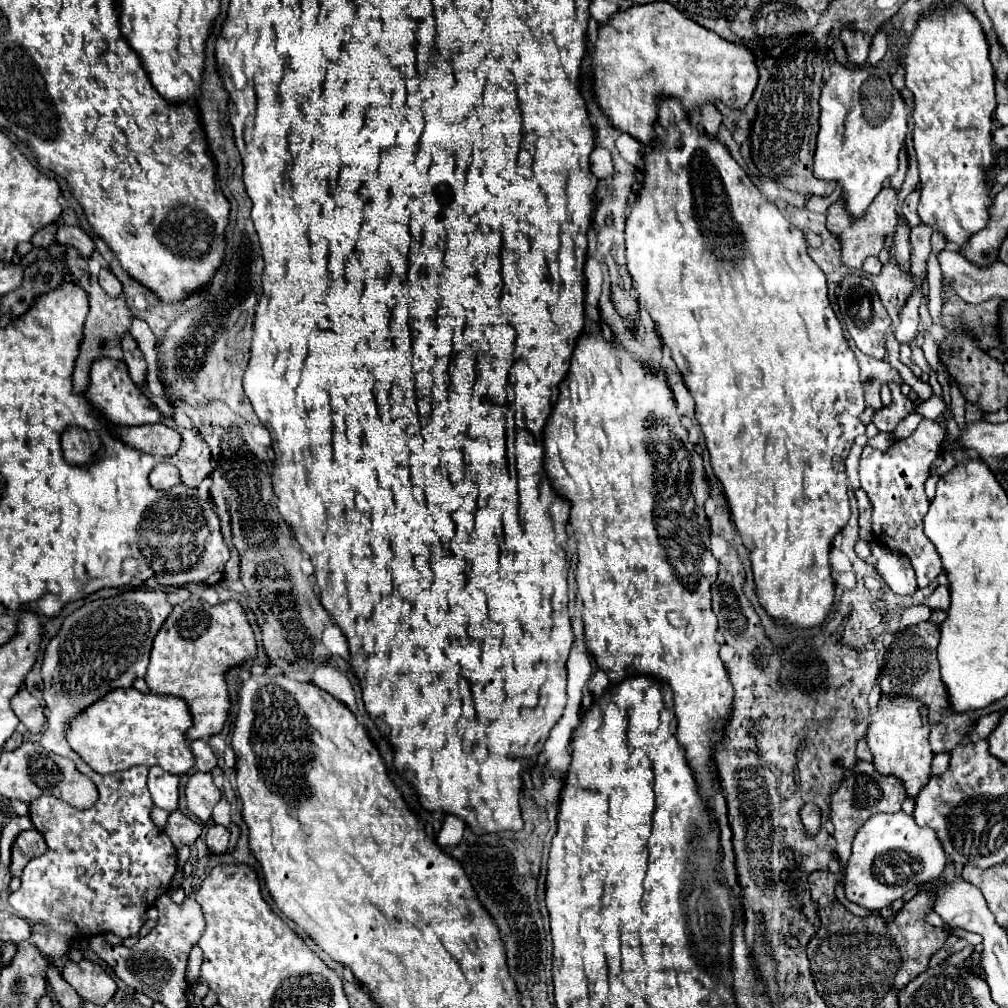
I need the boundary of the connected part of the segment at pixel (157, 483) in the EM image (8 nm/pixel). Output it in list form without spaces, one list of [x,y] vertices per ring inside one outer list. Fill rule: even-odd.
[[[169,462],[157,464],[153,468],[151,476],[149,476],[149,482],[157,490],[167,490],[167,488],[171,488],[171,486],[175,486],[175,484],[181,482],[179,480],[179,470],[173,464],[169,464]]]

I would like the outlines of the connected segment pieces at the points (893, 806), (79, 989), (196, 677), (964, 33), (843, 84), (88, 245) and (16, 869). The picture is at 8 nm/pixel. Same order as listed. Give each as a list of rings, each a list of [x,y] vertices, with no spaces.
[[[857,762],[855,768],[849,772],[849,776],[839,784],[839,788],[831,796],[831,822],[835,826],[835,842],[837,842],[837,854],[843,864],[847,864],[851,856],[851,844],[859,828],[869,820],[873,814],[879,812],[899,812],[901,804],[905,800],[905,784],[897,776],[883,776],[875,770],[871,762]]]
[[[67,962],[63,968],[63,978],[75,988],[75,992],[97,1006],[105,1006],[117,990],[115,980],[95,962]]]
[[[191,598],[173,608],[173,614],[155,636],[145,682],[151,693],[173,694],[189,704],[193,728],[187,736],[197,740],[223,730],[231,706],[225,674],[229,668],[243,666],[247,660],[257,660],[257,642],[243,606],[239,602],[209,606]]]
[[[951,4],[951,8],[945,8],[941,16],[931,12],[917,24],[899,60],[905,64],[907,88],[913,92],[913,144],[921,176],[921,200],[917,214],[925,226],[941,232],[947,242],[955,242],[961,250],[975,232],[987,226],[989,208],[993,206],[987,176],[997,164],[991,148],[993,112],[997,102],[989,46],[979,22],[975,22],[975,16],[971,16],[965,8],[959,8],[959,4]]]
[[[833,60],[819,106],[821,118],[813,174],[821,180],[837,182],[843,190],[847,210],[853,216],[863,216],[883,182],[897,172],[897,154],[907,134],[907,102],[887,72],[873,66],[849,70]]]
[[[59,226],[57,242],[59,244],[71,244],[71,246],[79,248],[79,252],[83,252],[83,256],[87,256],[87,258],[95,250],[93,240],[81,228],[77,228],[77,226]]]
[[[31,828],[31,830],[25,830],[17,836],[15,844],[13,844],[13,858],[11,858],[11,874],[13,876],[21,876],[25,864],[35,858],[35,856],[41,856],[43,852],[47,850],[47,844],[43,840],[43,836]]]

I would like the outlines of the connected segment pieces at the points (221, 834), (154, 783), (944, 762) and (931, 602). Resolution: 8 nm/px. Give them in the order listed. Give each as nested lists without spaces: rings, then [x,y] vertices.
[[[211,826],[207,836],[205,836],[205,844],[209,846],[209,850],[213,854],[225,854],[227,852],[227,844],[229,844],[229,830],[225,826]]]
[[[149,768],[149,792],[155,806],[163,810],[177,810],[179,802],[179,776],[163,772],[161,768]]]
[[[947,752],[935,754],[933,764],[931,764],[931,772],[933,772],[935,776],[939,776],[939,774],[943,774],[943,772],[947,770],[947,766],[949,766],[949,754],[947,754]]]
[[[937,586],[937,590],[925,600],[931,610],[947,610],[949,608],[949,586]]]

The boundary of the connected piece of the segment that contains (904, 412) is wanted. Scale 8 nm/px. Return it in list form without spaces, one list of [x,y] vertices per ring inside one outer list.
[[[893,386],[893,402],[889,406],[879,408],[873,414],[873,424],[879,428],[879,432],[891,434],[897,428],[897,424],[911,412],[915,412],[915,402],[911,402],[907,396],[903,396],[899,386]]]

